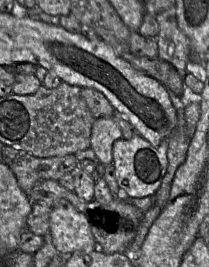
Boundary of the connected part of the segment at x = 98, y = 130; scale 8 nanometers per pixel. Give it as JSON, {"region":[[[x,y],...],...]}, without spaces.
{"region":[[[101,117],[94,120],[90,147],[96,154],[99,163],[113,164],[113,144],[120,138],[123,138],[123,135],[113,117]]]}

